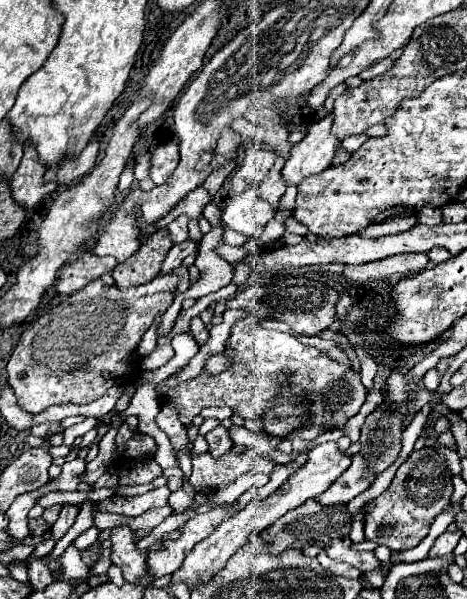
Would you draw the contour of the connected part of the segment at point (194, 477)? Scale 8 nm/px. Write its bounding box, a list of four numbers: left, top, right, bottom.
[189,449,275,491]

